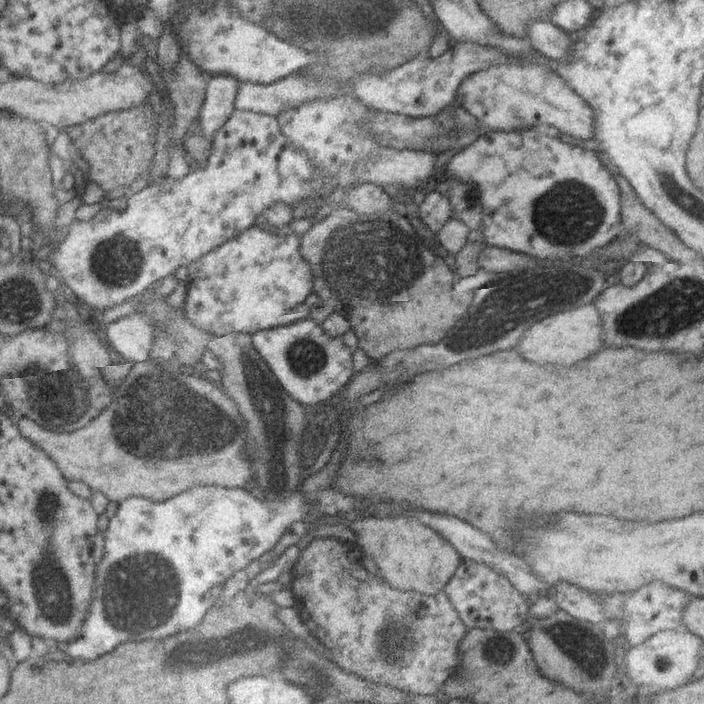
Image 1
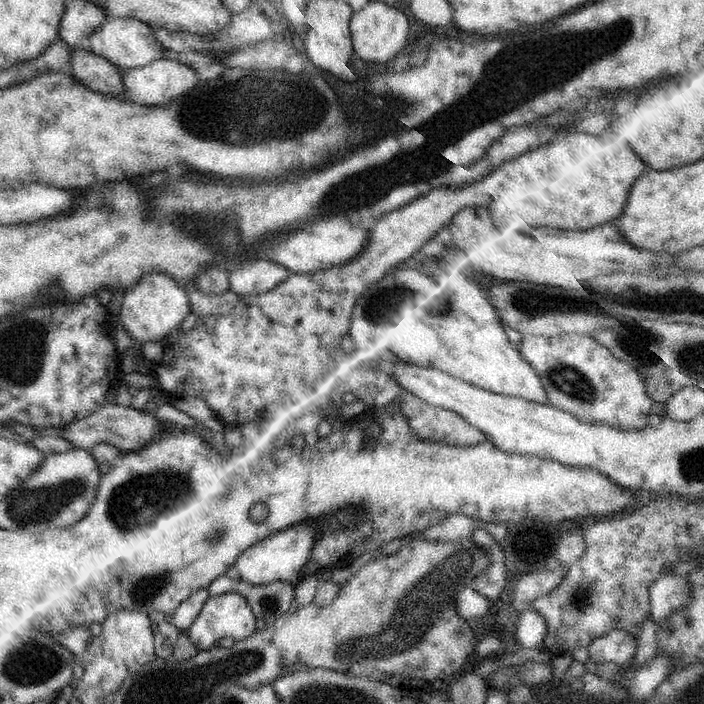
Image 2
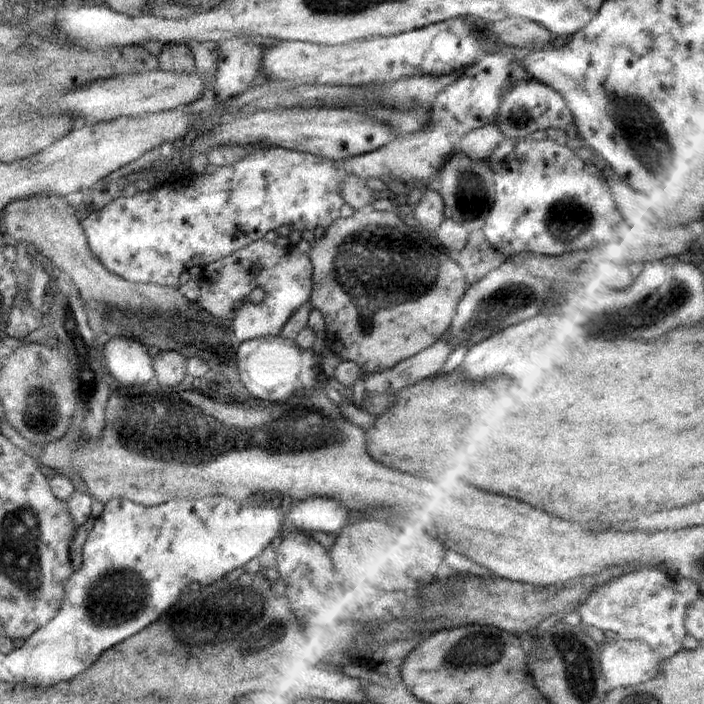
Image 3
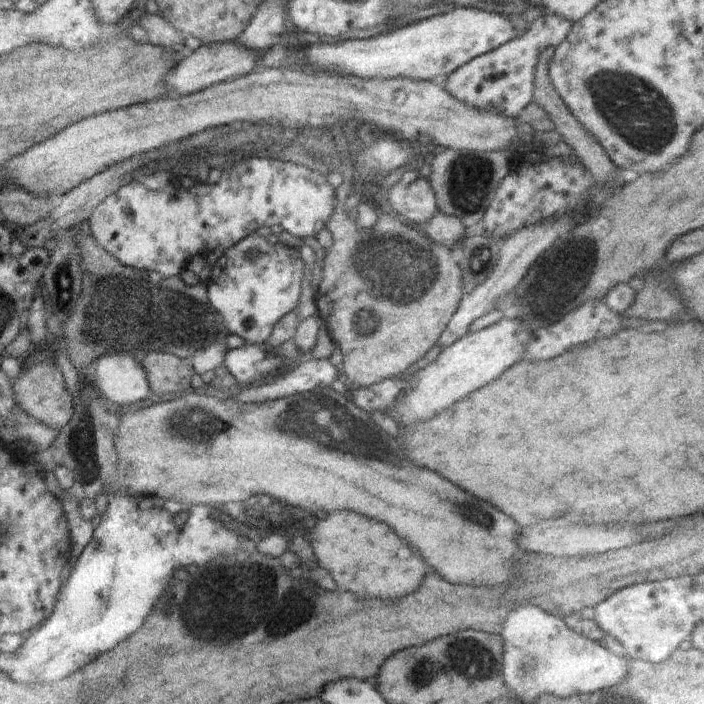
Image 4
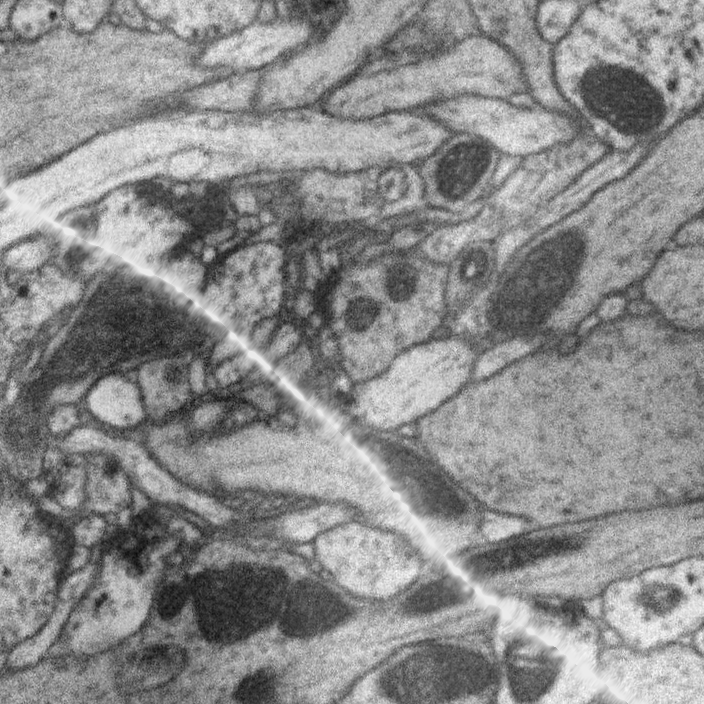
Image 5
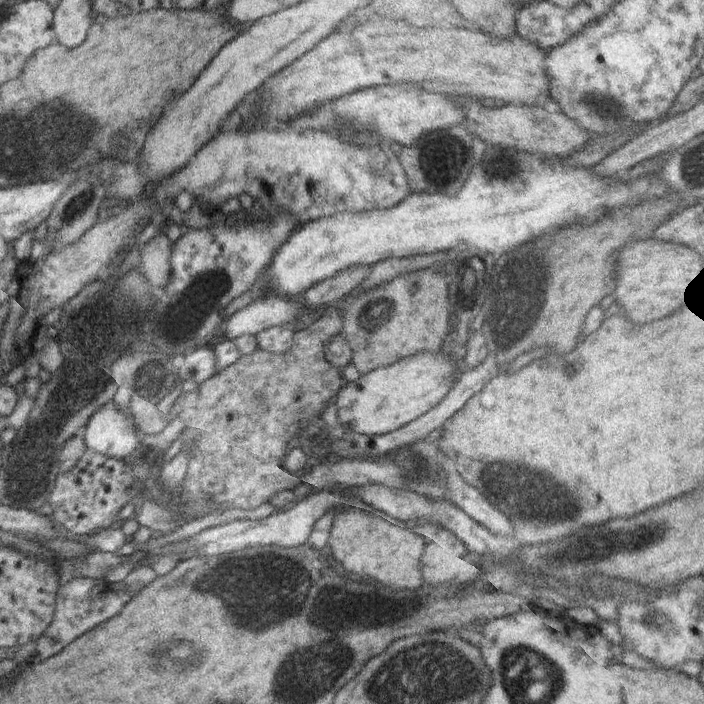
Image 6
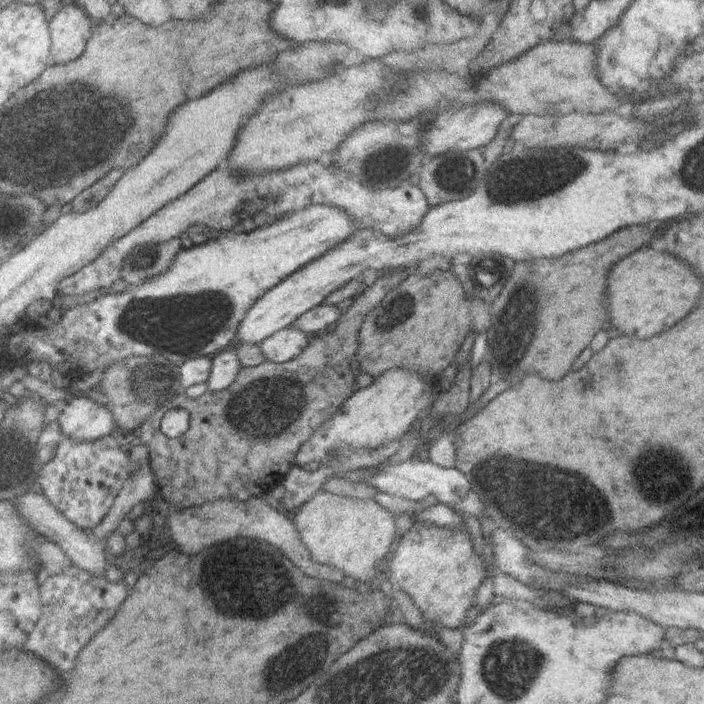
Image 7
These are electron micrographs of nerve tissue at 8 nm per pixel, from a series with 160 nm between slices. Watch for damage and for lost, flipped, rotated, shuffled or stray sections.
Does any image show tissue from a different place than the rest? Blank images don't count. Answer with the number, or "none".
2

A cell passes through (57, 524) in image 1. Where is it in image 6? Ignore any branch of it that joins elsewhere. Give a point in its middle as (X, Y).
(2, 598)

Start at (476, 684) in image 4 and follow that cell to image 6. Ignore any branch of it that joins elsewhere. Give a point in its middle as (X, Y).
(420, 700)

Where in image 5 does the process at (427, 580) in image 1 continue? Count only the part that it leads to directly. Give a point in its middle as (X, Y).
(374, 565)

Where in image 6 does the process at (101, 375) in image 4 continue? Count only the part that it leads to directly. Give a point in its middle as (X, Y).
(112, 433)

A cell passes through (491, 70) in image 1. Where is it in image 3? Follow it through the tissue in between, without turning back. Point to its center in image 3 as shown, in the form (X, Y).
(529, 106)

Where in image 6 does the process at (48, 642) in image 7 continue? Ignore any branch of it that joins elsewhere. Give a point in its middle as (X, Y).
(85, 603)

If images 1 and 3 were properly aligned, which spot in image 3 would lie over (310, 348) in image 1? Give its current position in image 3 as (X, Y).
(293, 355)

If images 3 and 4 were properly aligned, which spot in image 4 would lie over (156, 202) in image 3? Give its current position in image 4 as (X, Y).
(160, 197)

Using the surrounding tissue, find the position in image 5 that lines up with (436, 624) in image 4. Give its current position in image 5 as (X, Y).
(443, 629)

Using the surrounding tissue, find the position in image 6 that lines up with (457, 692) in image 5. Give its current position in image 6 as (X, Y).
(462, 692)

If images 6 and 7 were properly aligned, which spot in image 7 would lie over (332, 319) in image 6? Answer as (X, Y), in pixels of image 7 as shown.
(347, 324)

